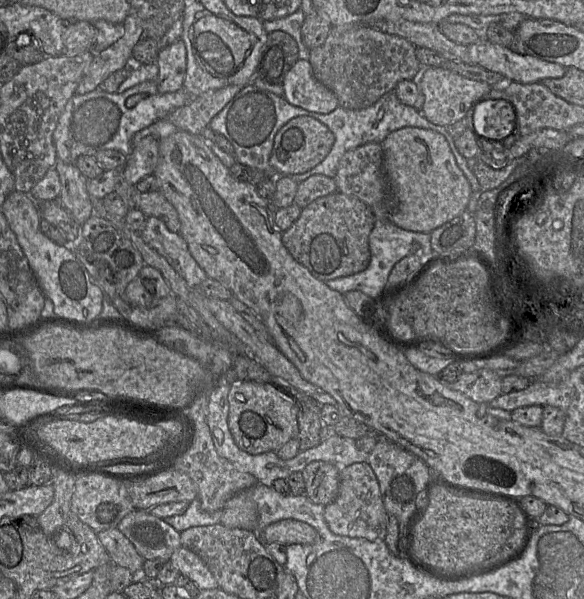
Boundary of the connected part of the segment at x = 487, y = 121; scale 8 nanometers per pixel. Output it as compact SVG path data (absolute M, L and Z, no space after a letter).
M483 98L473 107L473 126L475 135L501 141L515 129L515 109L510 101L503 98Z

